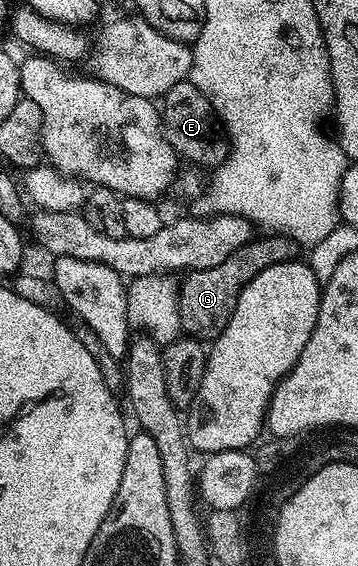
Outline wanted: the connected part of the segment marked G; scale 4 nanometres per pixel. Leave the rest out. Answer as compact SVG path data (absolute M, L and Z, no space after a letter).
M283 236L265 237L265 242L253 240L240 250L234 251L230 257L214 267L205 270L190 269L183 275L176 296L176 307L180 317L180 329L189 338L197 340L215 340L223 332L236 305L236 297L245 284L268 267L278 263L295 261L301 253L300 243L293 238Z

